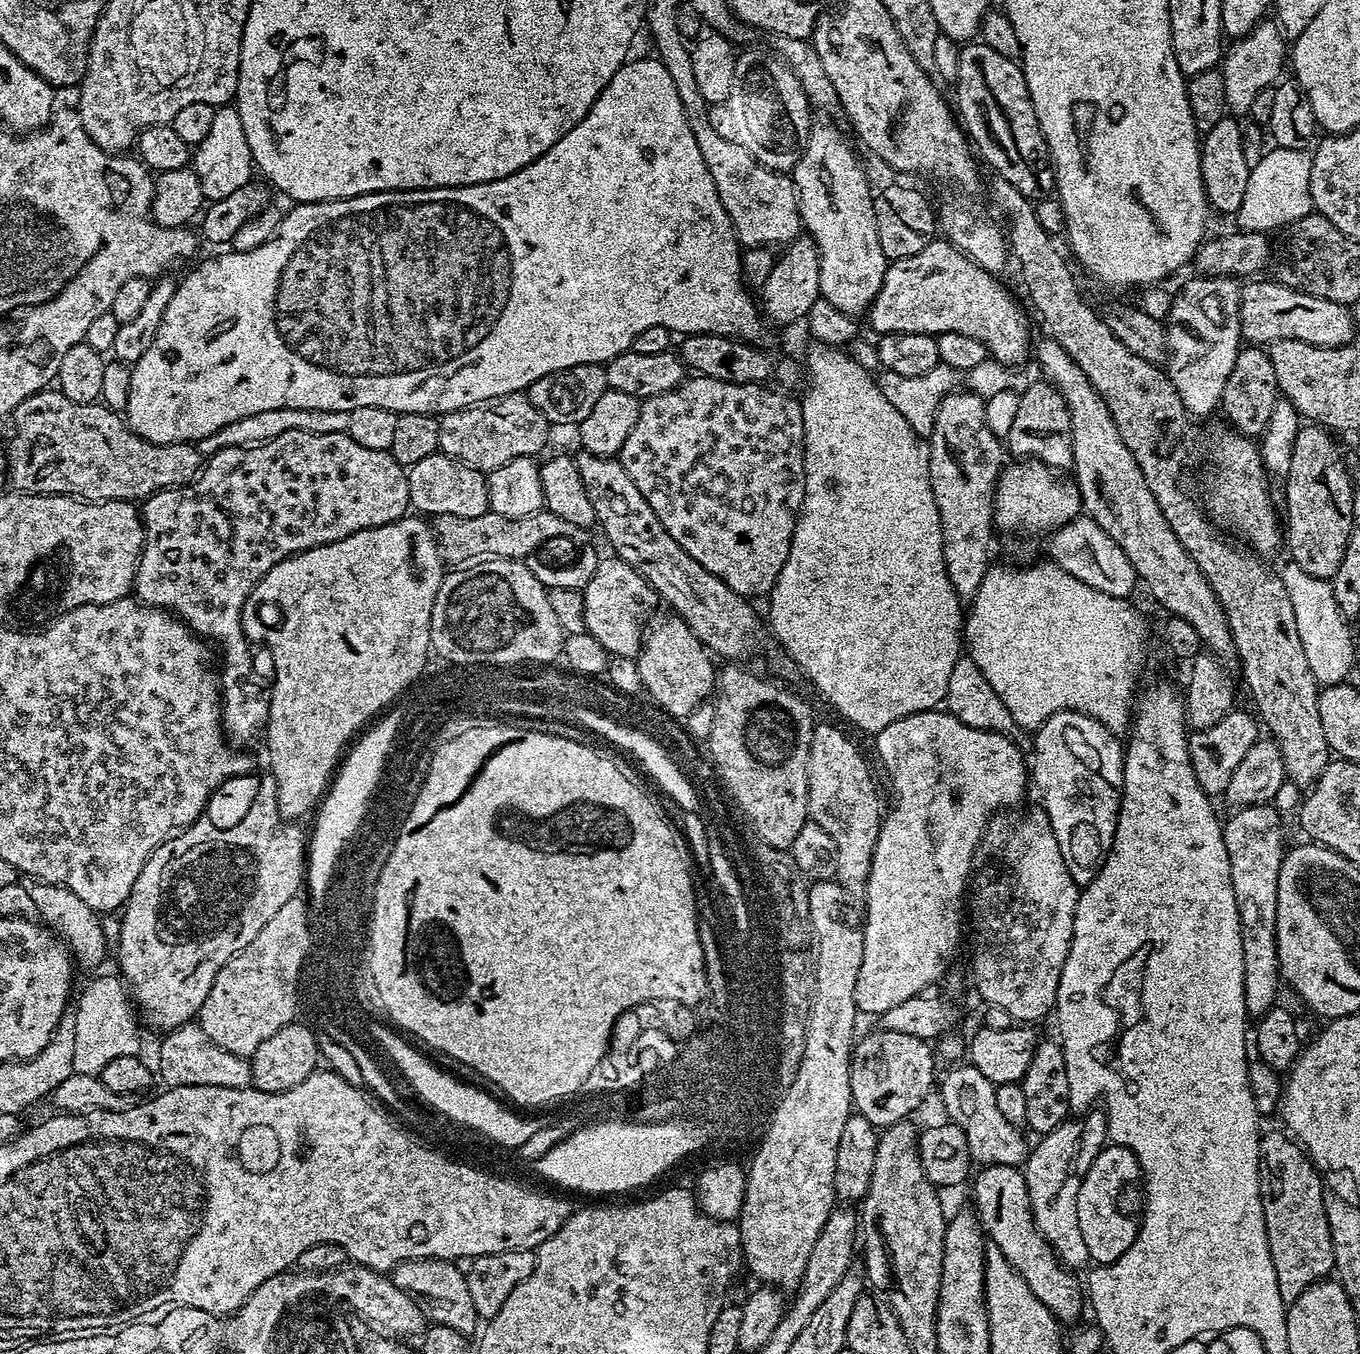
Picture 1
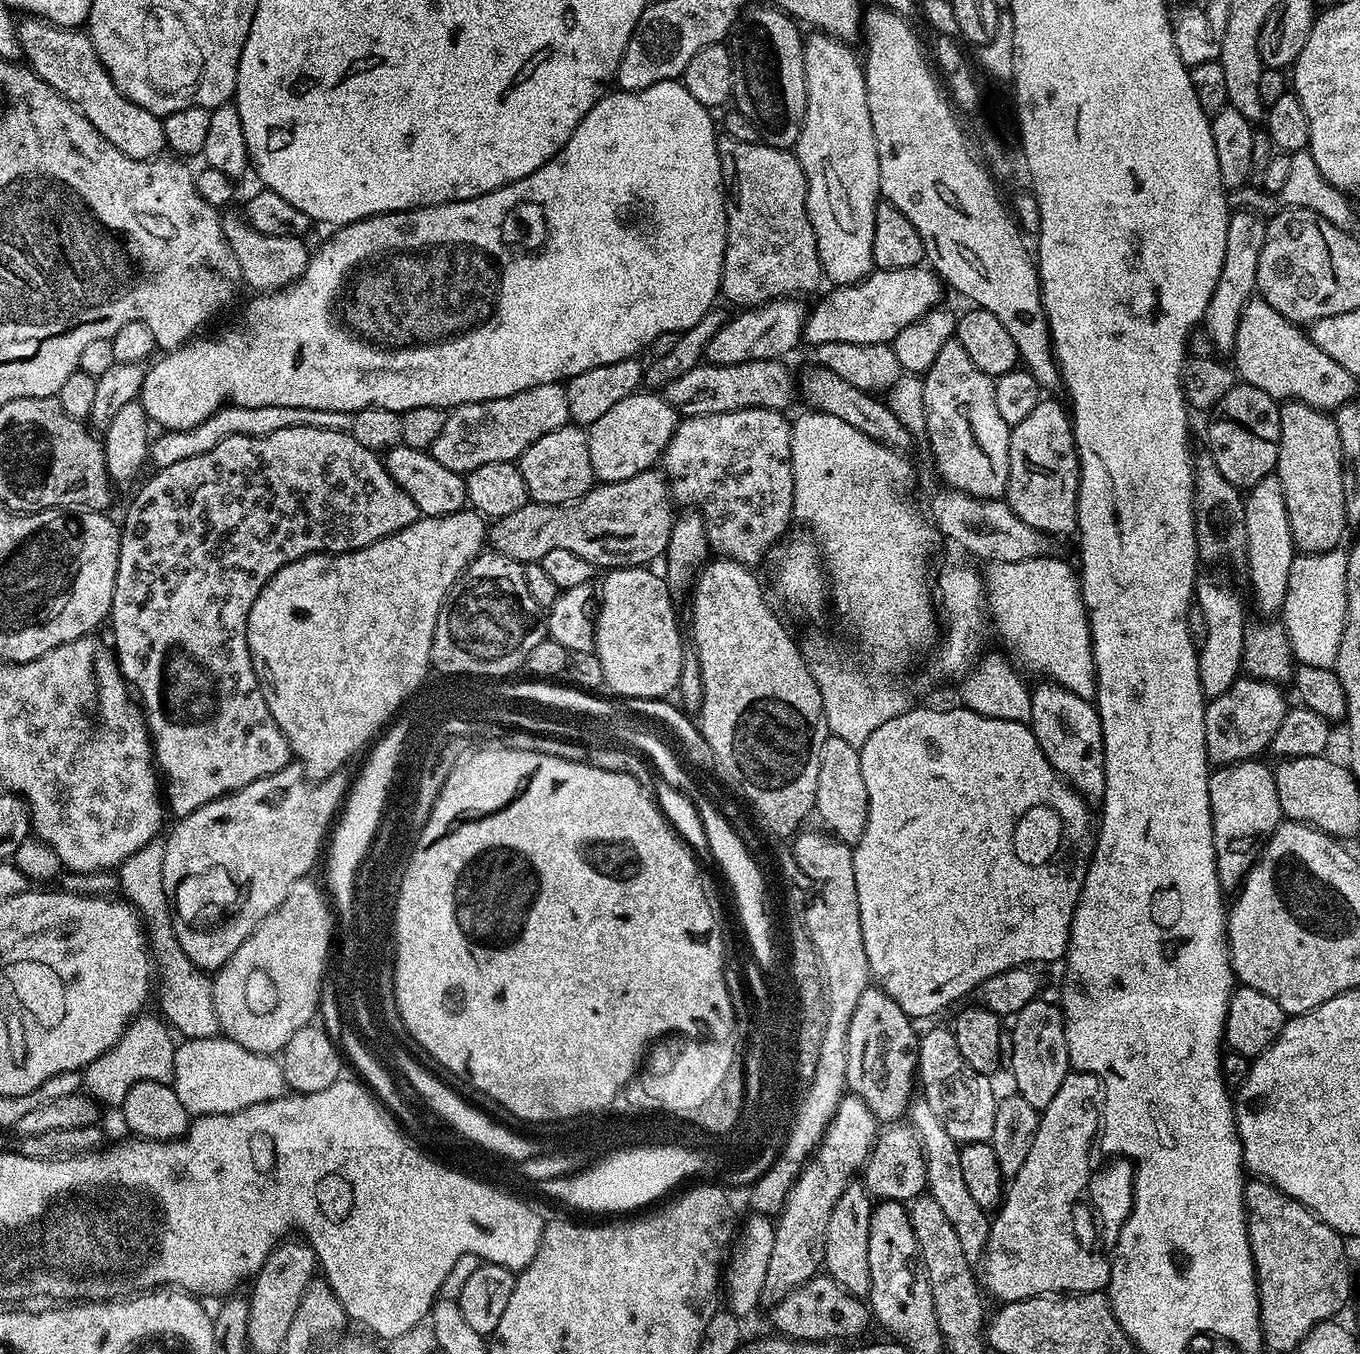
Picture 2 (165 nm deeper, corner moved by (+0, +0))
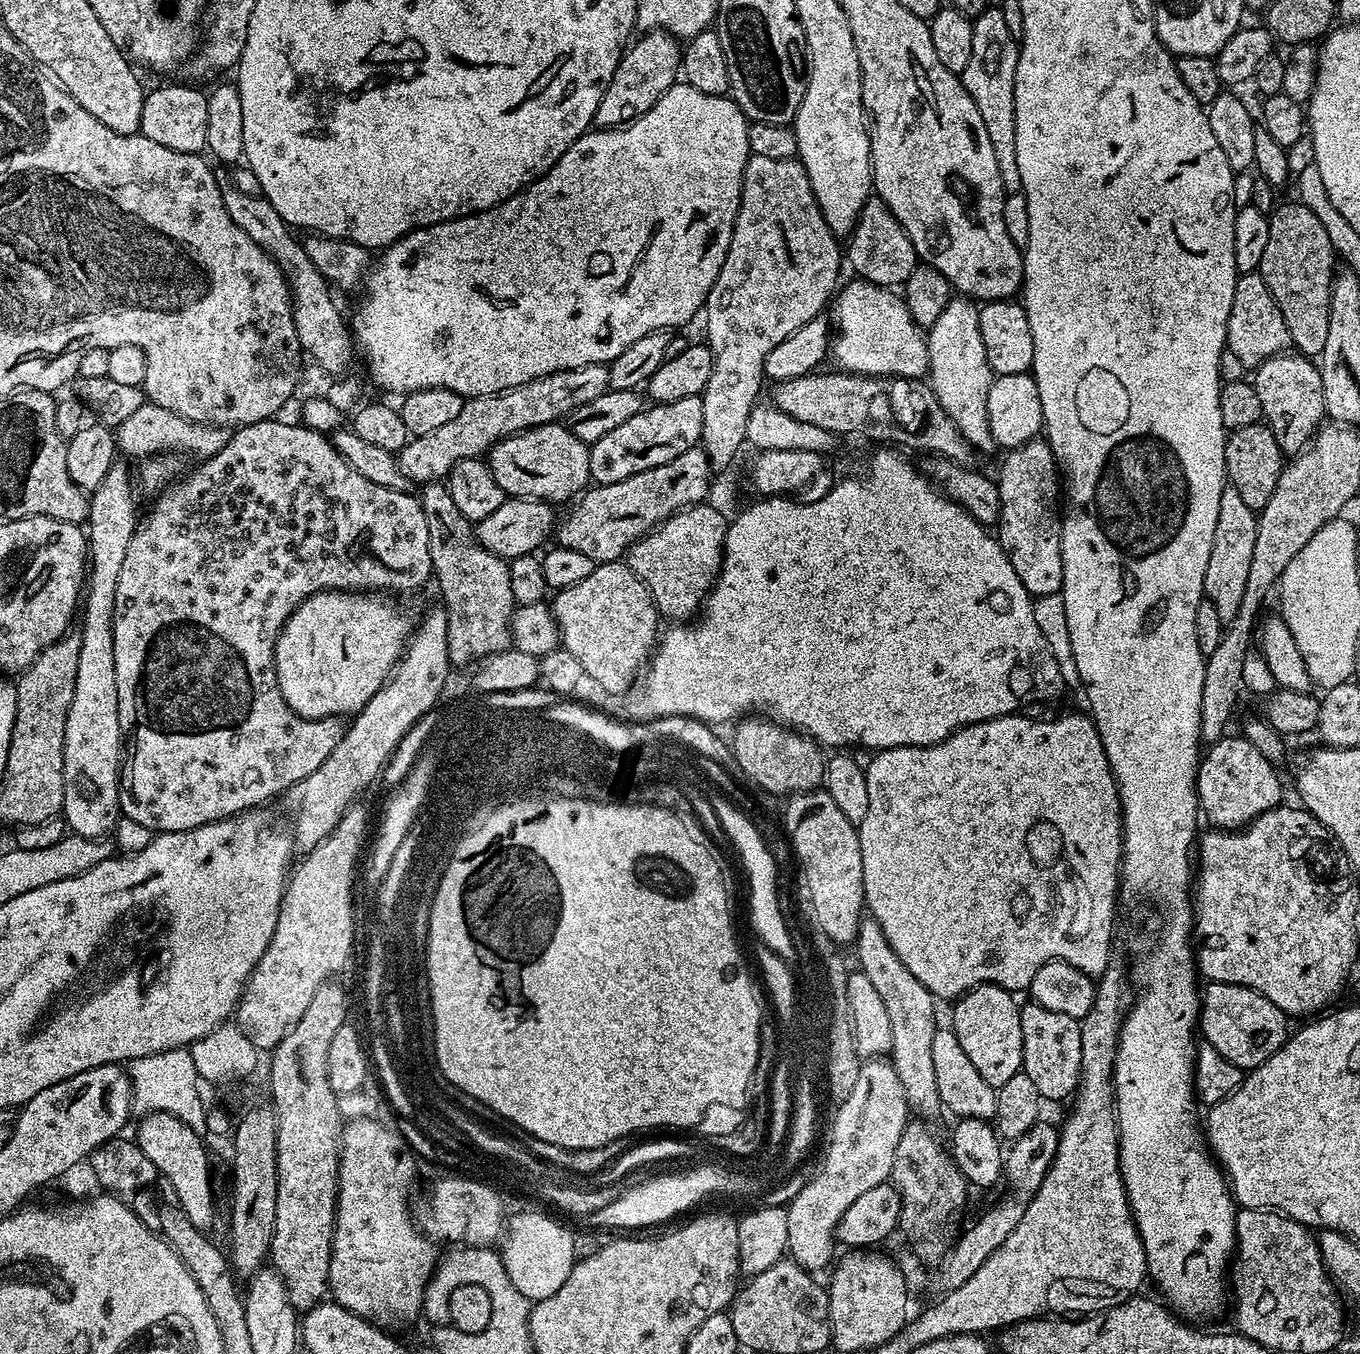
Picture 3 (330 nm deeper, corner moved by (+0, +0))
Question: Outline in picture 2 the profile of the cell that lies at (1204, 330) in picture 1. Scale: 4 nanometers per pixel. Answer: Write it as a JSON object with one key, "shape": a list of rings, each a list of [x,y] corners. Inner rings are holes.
{"shape":[[[1233,211],[1227,222],[1226,256],[1222,262],[1222,274],[1216,283],[1216,291],[1212,293],[1212,301],[1204,311],[1203,327],[1208,327],[1216,348],[1225,354],[1231,353],[1236,341],[1236,330],[1240,311],[1248,303],[1256,287],[1256,271],[1258,270],[1258,254],[1261,253],[1262,242],[1265,241],[1264,218],[1248,211]]]}

